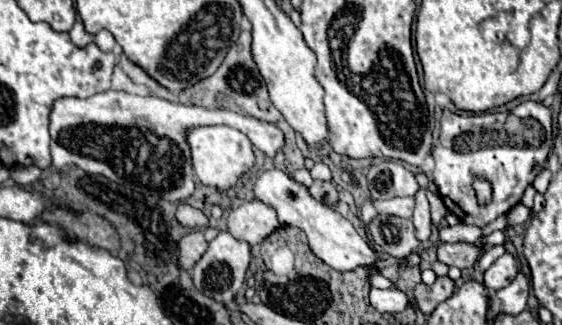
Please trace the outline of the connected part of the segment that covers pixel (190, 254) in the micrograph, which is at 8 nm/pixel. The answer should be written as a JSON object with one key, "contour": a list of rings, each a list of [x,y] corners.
{"contour":[[[193,230],[193,232],[185,234],[177,242],[177,250],[179,250],[177,266],[179,268],[185,268],[185,270],[191,270],[201,260],[201,256],[205,254],[207,240],[203,238],[203,232],[201,230]]]}

